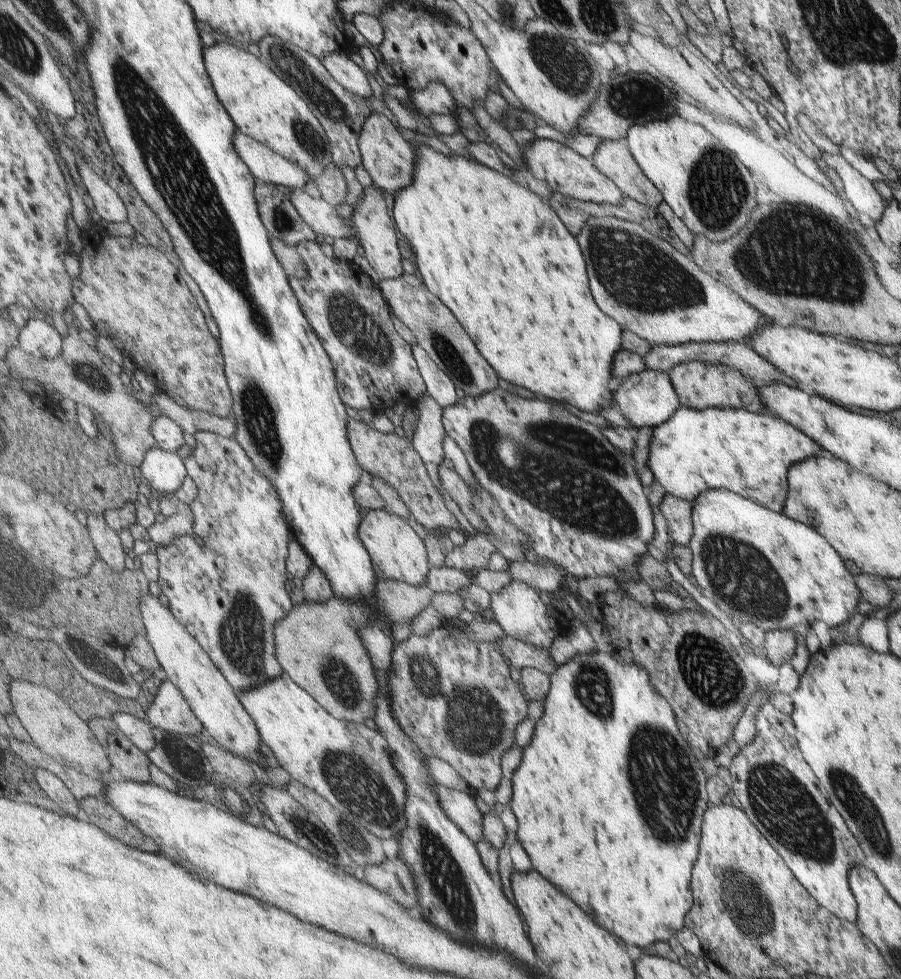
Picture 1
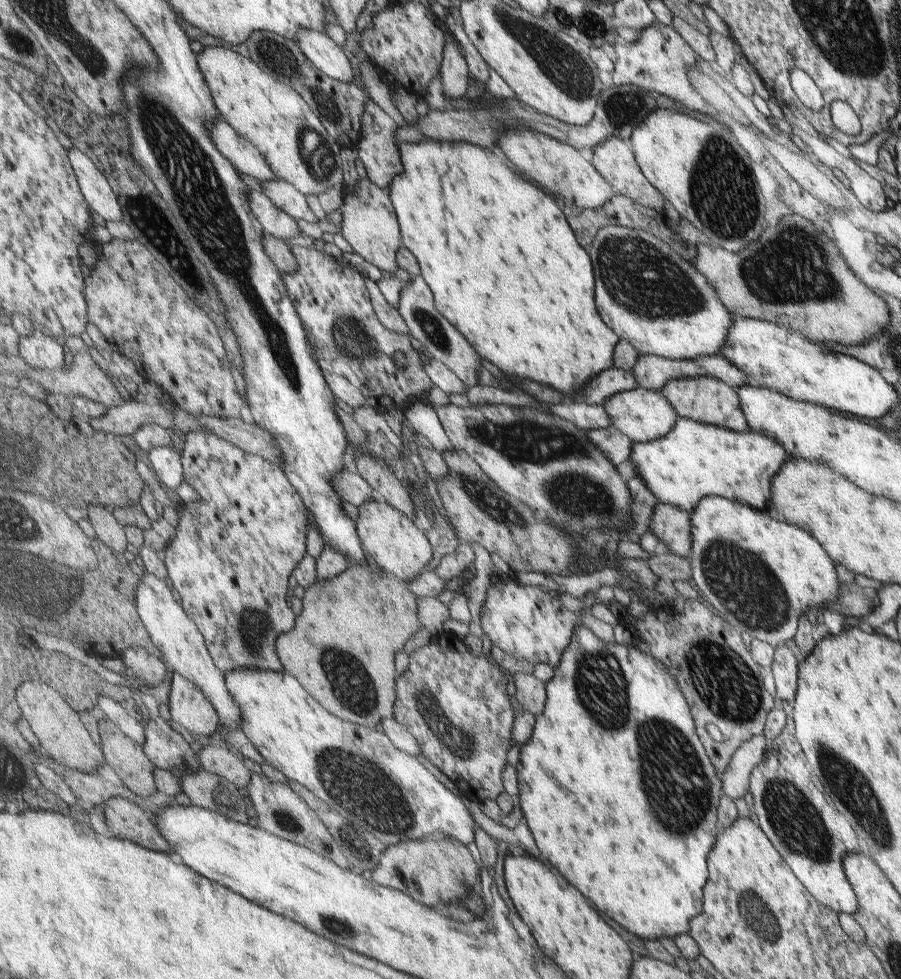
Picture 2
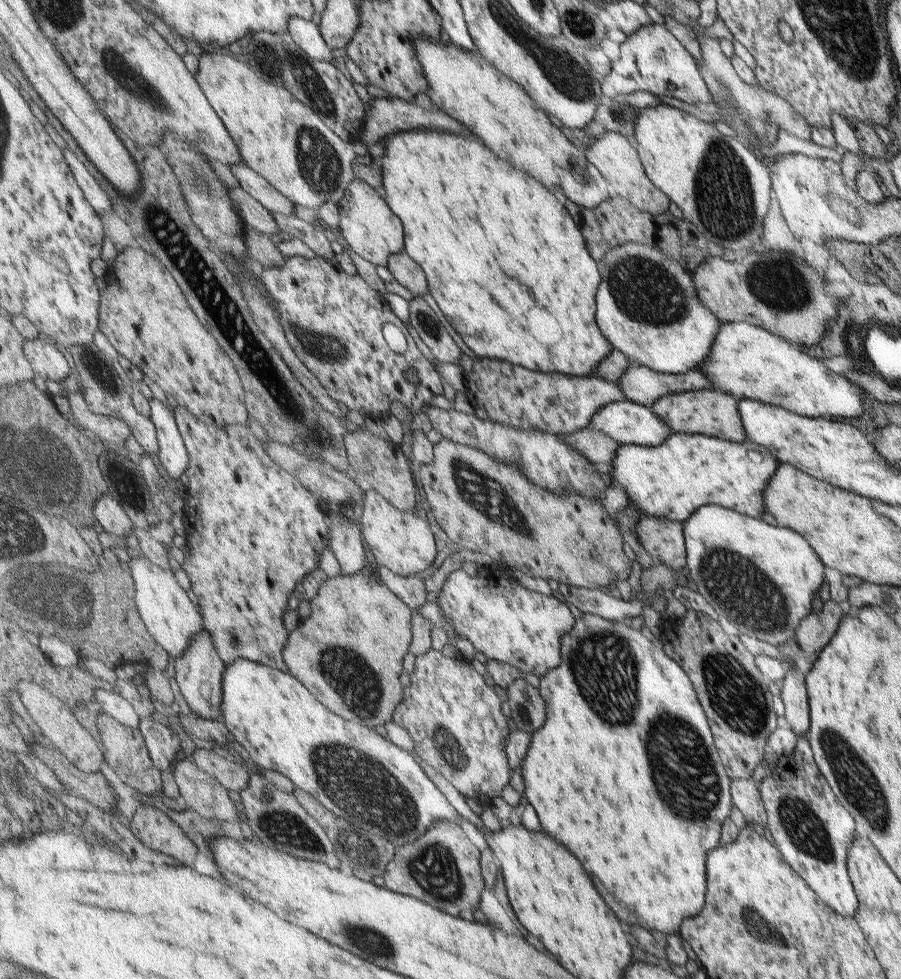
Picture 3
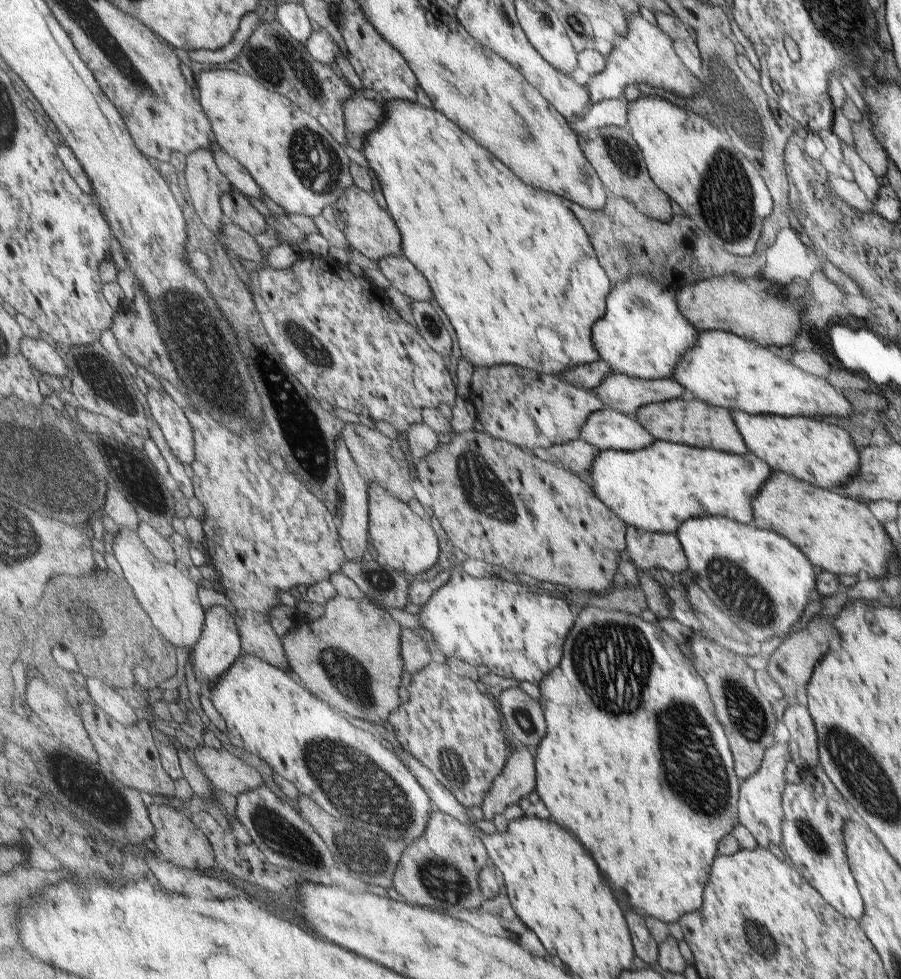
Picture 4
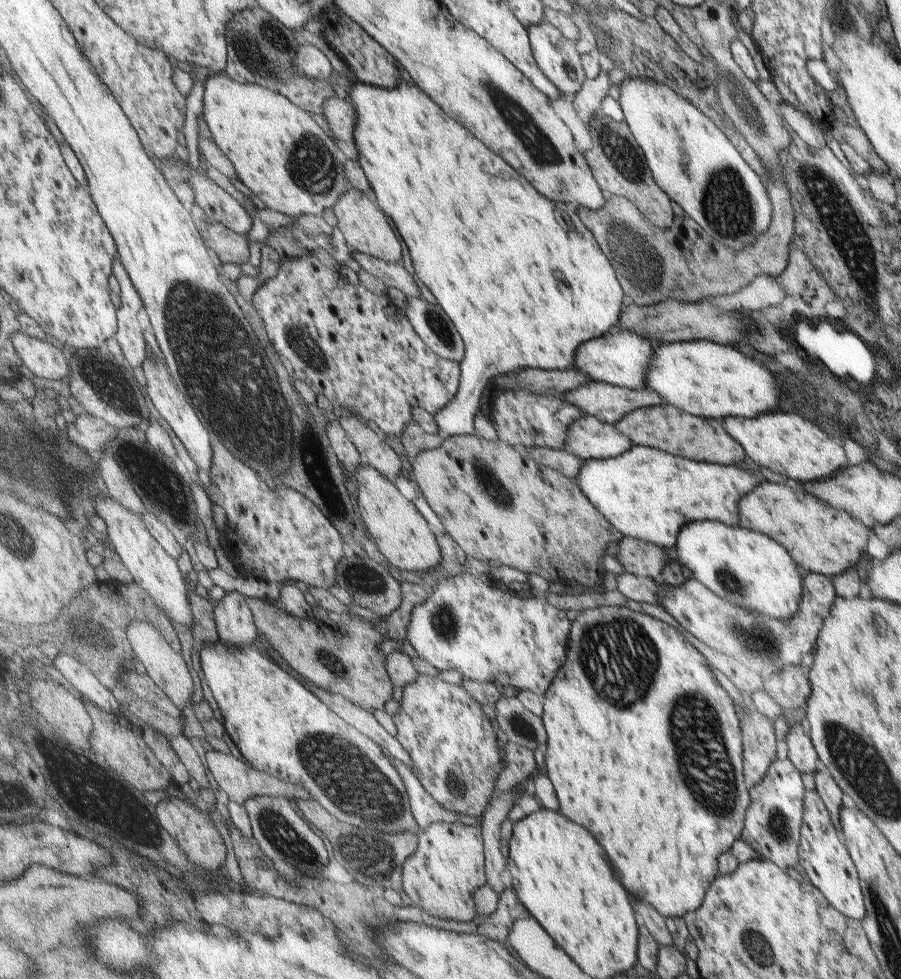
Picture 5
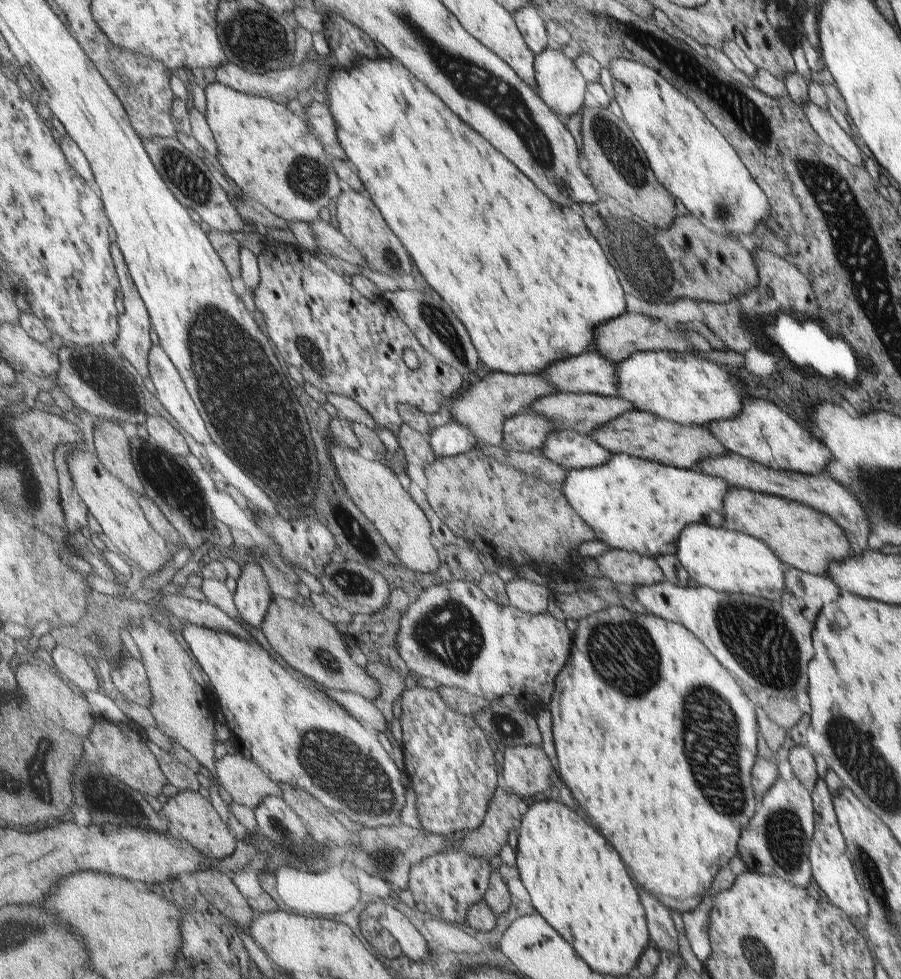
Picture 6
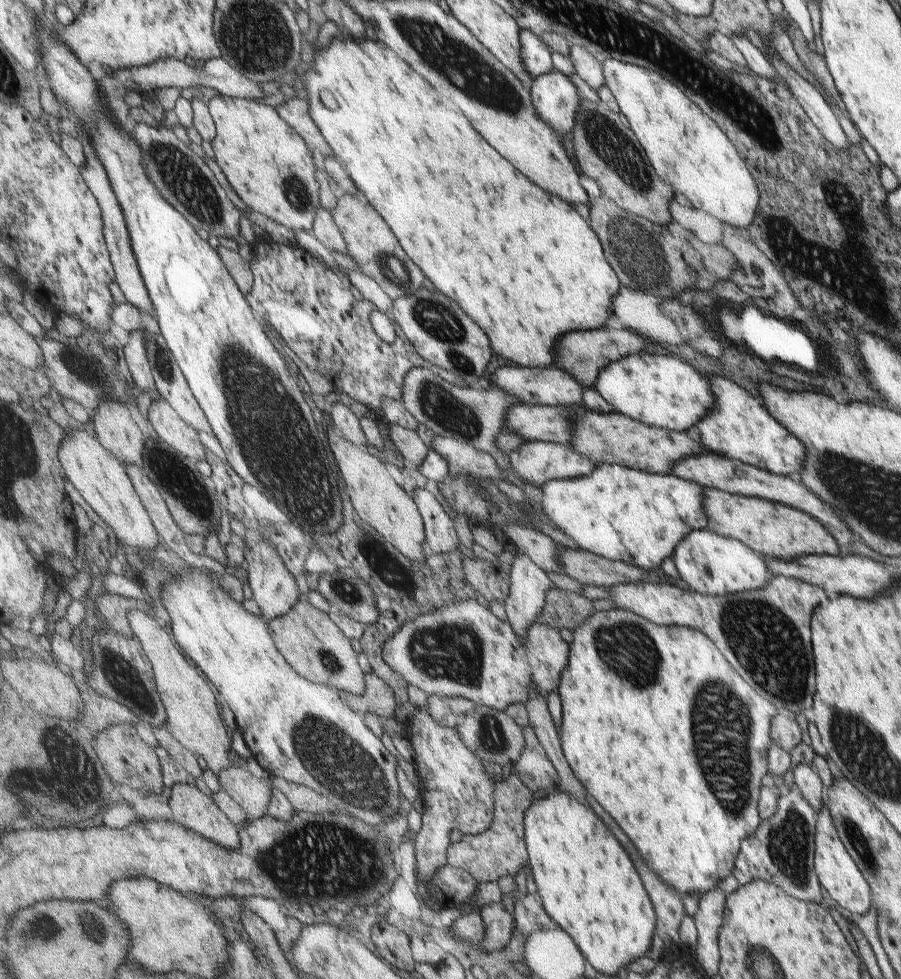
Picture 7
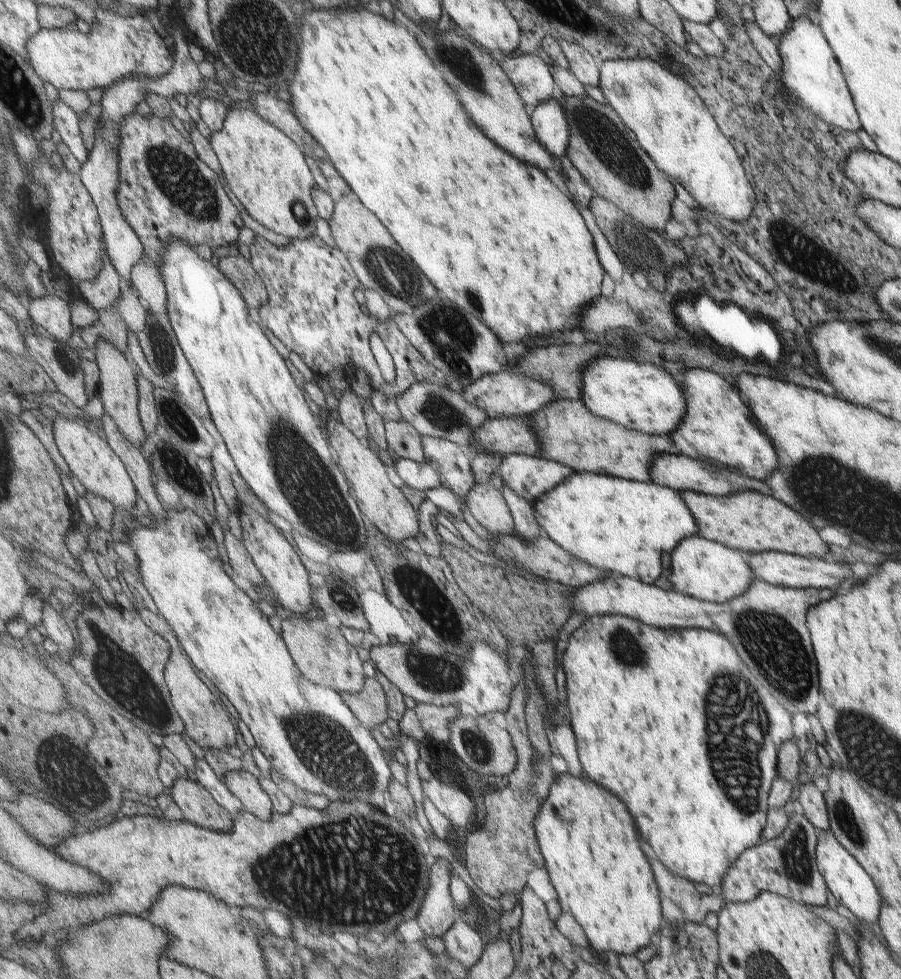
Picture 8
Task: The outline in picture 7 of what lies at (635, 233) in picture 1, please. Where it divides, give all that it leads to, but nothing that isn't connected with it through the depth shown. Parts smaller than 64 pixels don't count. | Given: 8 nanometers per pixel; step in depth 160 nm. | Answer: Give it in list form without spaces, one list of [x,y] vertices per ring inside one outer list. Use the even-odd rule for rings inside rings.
[[[502,366],[499,367],[491,375],[491,381],[493,382],[490,386],[499,387],[507,394],[517,397],[519,402],[525,403],[526,405],[541,405],[541,406],[552,406],[552,407],[567,407],[571,408],[575,405],[581,406],[584,402],[584,390],[585,387],[574,377],[563,369],[559,369],[555,366],[549,367],[522,367],[519,366]]]

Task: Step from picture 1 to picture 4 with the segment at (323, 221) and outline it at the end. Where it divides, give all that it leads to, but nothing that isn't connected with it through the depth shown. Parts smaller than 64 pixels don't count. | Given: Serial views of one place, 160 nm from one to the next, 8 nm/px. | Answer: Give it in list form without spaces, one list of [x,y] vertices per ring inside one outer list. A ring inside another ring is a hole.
[[[223,149],[214,153],[221,172],[232,182],[235,190],[241,191],[247,197],[259,199],[264,191],[251,173],[236,158],[227,154]]]

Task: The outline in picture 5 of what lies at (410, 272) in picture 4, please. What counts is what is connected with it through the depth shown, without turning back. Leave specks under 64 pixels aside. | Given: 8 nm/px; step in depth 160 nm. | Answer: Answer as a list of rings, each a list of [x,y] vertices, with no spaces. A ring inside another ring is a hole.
[[[355,252],[354,259],[367,273],[379,278],[387,287],[393,286],[407,297],[419,298],[421,296],[417,282],[413,280],[411,273],[407,272],[402,264],[393,264],[359,252]]]

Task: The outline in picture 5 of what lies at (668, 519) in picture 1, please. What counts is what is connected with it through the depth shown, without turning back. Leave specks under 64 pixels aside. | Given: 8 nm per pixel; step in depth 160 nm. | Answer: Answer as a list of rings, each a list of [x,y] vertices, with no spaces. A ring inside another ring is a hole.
[[[624,537],[618,544],[617,560],[623,571],[638,578],[645,577],[659,582],[659,573],[669,559],[678,562],[673,550],[651,543]]]

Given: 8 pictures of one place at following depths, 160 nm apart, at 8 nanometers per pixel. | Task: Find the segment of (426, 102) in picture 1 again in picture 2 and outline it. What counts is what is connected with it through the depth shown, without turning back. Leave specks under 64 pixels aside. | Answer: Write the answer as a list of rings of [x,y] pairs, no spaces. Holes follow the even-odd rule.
[[[446,26],[446,45],[444,50],[444,62],[441,70],[441,83],[443,96],[453,98],[465,98],[468,93],[470,80],[469,66],[465,56],[461,54],[461,48],[455,36]]]

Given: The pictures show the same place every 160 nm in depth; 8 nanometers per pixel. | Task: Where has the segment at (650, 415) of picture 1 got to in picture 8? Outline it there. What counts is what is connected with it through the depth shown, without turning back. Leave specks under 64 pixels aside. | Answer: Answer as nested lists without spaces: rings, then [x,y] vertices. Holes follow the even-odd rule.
[[[507,455],[497,467],[503,483],[532,503],[575,472],[564,464],[527,455]]]

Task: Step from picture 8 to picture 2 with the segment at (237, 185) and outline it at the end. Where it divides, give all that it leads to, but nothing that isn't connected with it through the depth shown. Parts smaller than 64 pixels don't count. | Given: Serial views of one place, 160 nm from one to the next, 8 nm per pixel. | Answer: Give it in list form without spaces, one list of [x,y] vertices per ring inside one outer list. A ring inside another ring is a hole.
[[[204,47],[197,55],[221,118],[264,153],[279,179],[292,184],[305,196],[319,196],[332,188],[347,188],[341,167],[343,146],[329,134],[320,116],[300,92],[265,71],[251,58],[229,48]]]

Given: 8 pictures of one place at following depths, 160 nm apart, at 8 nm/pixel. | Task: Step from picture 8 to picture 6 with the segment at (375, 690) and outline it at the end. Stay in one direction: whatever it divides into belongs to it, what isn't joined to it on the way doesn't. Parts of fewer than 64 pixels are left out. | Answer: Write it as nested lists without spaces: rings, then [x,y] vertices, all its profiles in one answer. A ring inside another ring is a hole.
[[[368,662],[365,669],[366,674],[380,684],[380,696],[373,702],[381,708],[388,722],[393,722],[393,716],[395,716],[391,713],[393,704],[395,704],[395,700],[401,699],[402,694],[406,691],[404,677],[383,663]]]

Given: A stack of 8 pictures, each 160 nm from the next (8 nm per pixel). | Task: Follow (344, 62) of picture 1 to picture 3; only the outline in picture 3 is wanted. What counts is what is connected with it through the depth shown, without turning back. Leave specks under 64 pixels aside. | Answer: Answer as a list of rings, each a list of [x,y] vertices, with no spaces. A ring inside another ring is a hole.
[[[292,16],[288,22],[288,32],[310,57],[320,61],[333,62],[333,49],[323,38],[320,25],[315,26],[307,19]]]

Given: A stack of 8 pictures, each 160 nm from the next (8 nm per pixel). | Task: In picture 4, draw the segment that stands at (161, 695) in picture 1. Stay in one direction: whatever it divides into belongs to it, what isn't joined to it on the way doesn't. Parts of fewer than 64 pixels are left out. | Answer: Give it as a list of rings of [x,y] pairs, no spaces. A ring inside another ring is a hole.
[[[215,605],[206,609],[206,623],[201,640],[194,646],[191,660],[195,676],[199,684],[203,686],[203,692],[208,694],[210,687],[219,680],[236,663],[236,660],[244,654],[240,628],[227,608]]]

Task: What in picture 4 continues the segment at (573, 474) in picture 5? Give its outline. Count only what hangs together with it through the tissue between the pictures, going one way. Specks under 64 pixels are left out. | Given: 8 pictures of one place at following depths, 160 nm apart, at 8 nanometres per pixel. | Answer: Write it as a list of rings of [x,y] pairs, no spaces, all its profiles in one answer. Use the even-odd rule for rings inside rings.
[[[581,438],[563,445],[553,445],[548,452],[576,475],[582,471],[590,471],[595,458],[600,454],[594,445],[588,444]]]

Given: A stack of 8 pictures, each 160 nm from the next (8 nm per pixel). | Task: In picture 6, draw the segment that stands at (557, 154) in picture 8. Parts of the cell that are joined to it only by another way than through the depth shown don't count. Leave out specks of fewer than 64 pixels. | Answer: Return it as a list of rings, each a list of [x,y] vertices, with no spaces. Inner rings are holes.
[[[551,44],[550,48],[536,56],[535,75],[537,77],[537,92],[549,108],[553,109],[560,117],[581,114],[586,106],[589,96],[588,83],[584,74],[579,70],[575,60],[567,58],[559,47]]]

